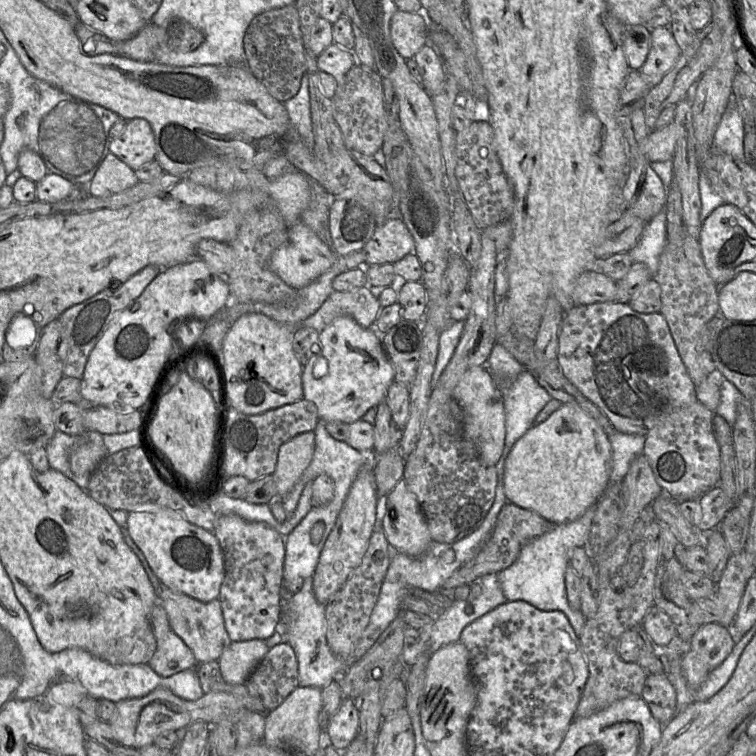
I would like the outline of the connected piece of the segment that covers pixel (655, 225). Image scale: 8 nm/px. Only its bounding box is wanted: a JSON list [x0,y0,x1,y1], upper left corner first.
[629,211,666,278]

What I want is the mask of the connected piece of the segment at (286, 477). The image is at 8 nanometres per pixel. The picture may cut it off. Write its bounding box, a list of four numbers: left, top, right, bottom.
[276,432,315,499]

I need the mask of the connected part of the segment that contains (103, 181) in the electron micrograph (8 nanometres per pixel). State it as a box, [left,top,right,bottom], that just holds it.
[87,152,138,197]

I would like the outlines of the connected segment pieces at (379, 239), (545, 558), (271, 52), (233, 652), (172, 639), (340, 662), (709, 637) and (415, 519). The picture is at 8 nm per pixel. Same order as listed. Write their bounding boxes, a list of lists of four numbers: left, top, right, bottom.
[[366,218,414,266],[497,498,600,634],[231,3,306,102],[218,640,269,684],[149,632,198,677],[283,576,348,688],[690,623,734,671],[383,479,432,557]]

